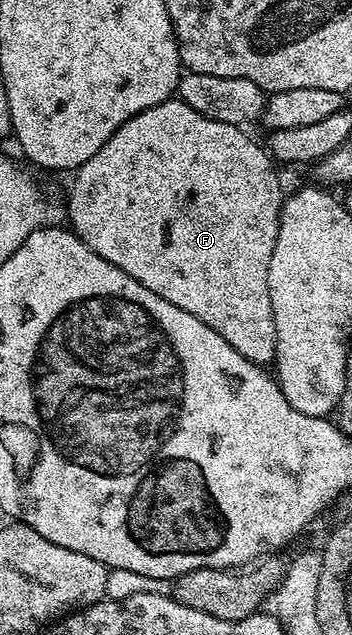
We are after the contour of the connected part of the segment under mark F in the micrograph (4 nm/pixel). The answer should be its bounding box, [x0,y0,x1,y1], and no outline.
[65,98,285,366]

